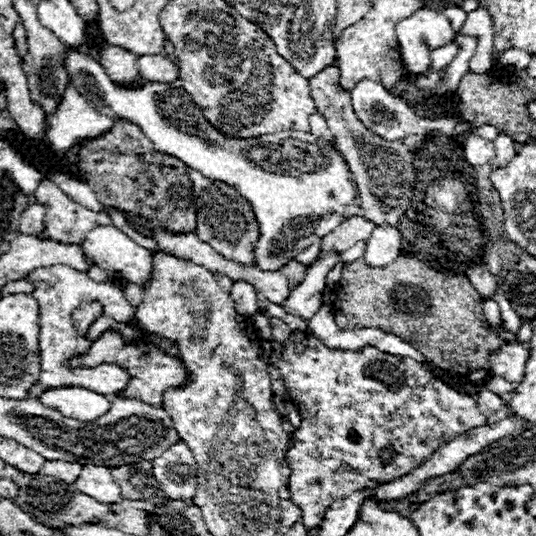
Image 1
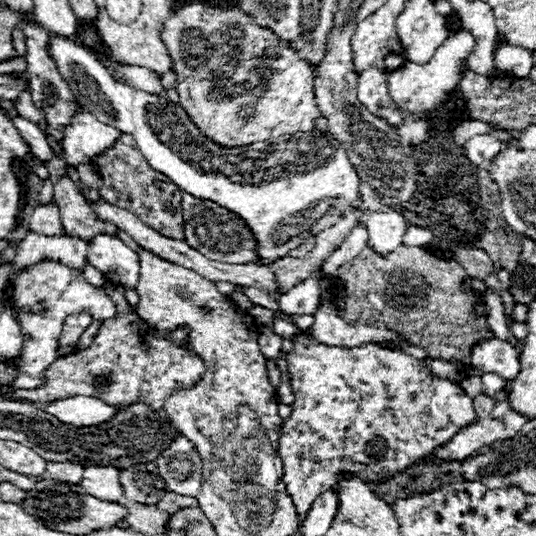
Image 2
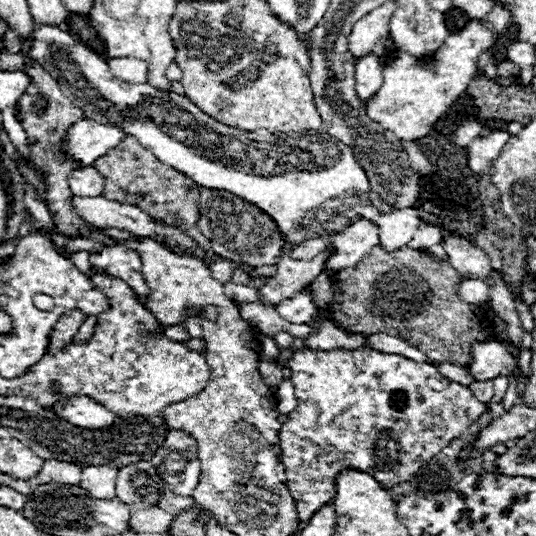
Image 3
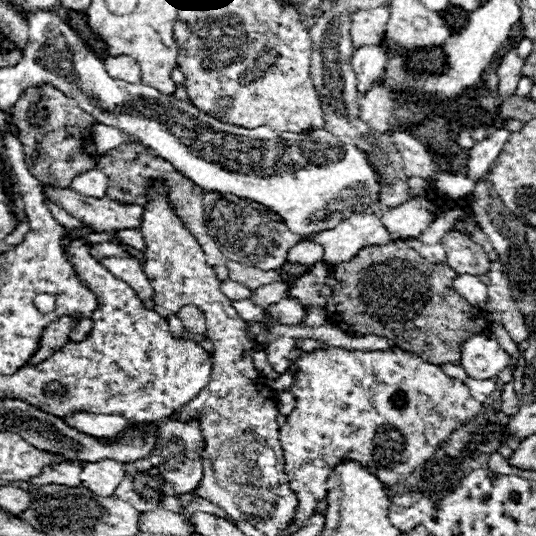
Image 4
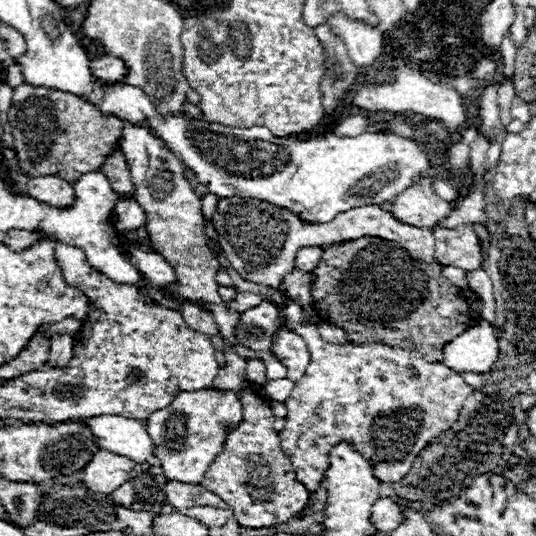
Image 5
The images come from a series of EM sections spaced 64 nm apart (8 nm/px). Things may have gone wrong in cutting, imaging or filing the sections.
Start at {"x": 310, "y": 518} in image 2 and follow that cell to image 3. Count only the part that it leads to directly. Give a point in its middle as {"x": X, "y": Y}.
{"x": 320, "y": 529}

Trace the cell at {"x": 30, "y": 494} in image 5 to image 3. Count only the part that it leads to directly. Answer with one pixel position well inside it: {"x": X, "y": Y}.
{"x": 8, "y": 497}

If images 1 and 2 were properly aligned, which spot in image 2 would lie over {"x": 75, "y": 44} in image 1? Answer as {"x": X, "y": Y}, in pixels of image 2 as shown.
{"x": 75, "y": 48}

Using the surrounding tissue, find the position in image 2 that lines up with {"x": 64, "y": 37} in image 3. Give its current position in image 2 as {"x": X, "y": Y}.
{"x": 69, "y": 39}

